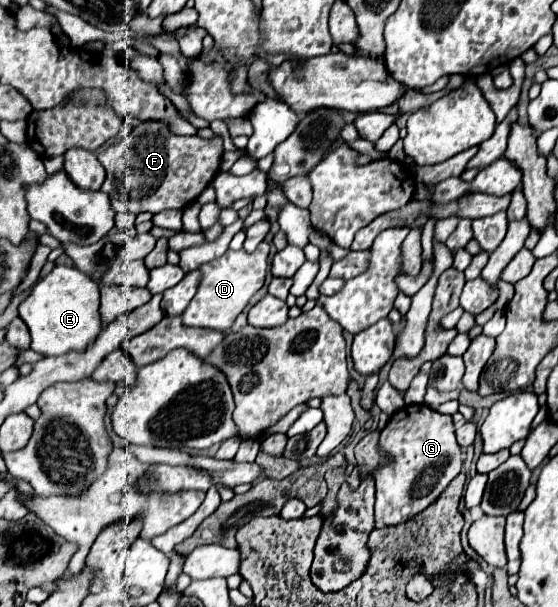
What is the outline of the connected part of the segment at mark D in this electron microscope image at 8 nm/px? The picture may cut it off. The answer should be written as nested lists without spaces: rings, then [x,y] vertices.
[[[262,241],[256,251],[232,251],[228,249],[222,257],[212,259],[200,267],[202,281],[198,287],[198,293],[182,313],[182,323],[188,327],[202,327],[202,329],[214,329],[214,331],[228,331],[234,323],[234,319],[242,313],[242,309],[248,305],[250,297],[264,285],[264,277],[270,269],[268,265],[268,251],[270,245]]]

